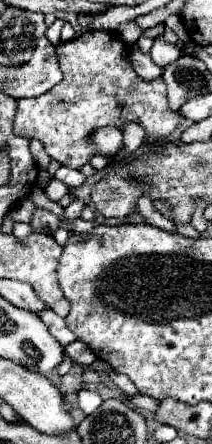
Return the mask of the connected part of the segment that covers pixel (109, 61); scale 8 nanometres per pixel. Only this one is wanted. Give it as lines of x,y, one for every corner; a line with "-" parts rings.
88,30
72,42
58,44
56,52
64,78
38,98
18,100
16,132
28,140
40,140
46,154
60,164
68,168
82,168
88,164
94,156
94,142
90,136
104,126
124,128
136,122
144,128
148,144
166,142
180,126
180,114
170,110
162,78
144,82
132,70
130,48
118,34

